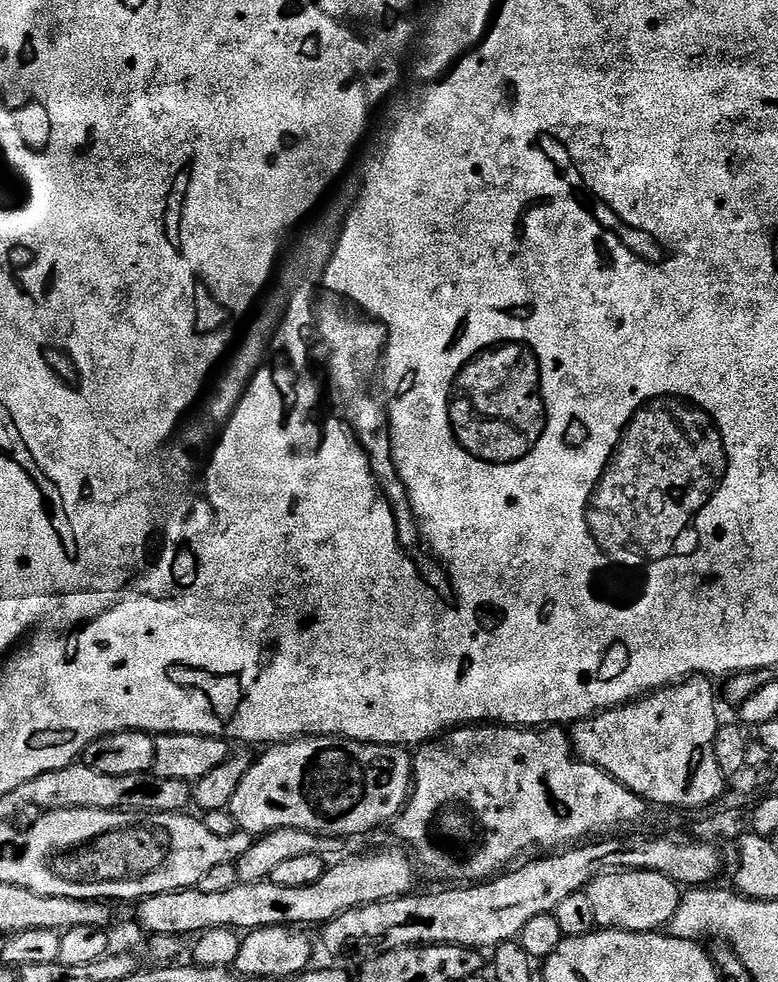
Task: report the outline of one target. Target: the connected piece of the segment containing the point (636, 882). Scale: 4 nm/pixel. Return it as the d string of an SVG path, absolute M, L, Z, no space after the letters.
M607 872L605 876L594 878L586 891L594 906L597 925L601 929L617 928L623 932L659 932L667 929L682 895L681 885L657 872Z

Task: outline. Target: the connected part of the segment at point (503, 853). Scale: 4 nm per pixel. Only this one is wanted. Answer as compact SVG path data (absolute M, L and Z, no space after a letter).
M489 723L487 726L453 728L443 733L439 738L428 741L415 753L412 762L412 774L414 777L412 794L408 797L408 804L405 806L404 811L400 813L395 821L396 836L409 844L407 847L410 849L411 855L419 863L420 860L424 863L424 868L430 875L437 876L440 880L445 880L445 885L448 886L471 886L492 881L509 871L513 867L514 862L532 854L527 854L527 852L532 852L535 848L541 848L541 853L552 854L557 850L568 850L581 842L591 841L593 838L604 838L609 834L623 833L620 832L623 828L630 828L626 830L635 829L632 827L650 811L649 805L645 801L635 796L626 786L619 784L613 776L606 774L598 766L588 764L586 761L579 759L572 750L572 741L569 733L560 726L548 726L543 730L537 730Z

